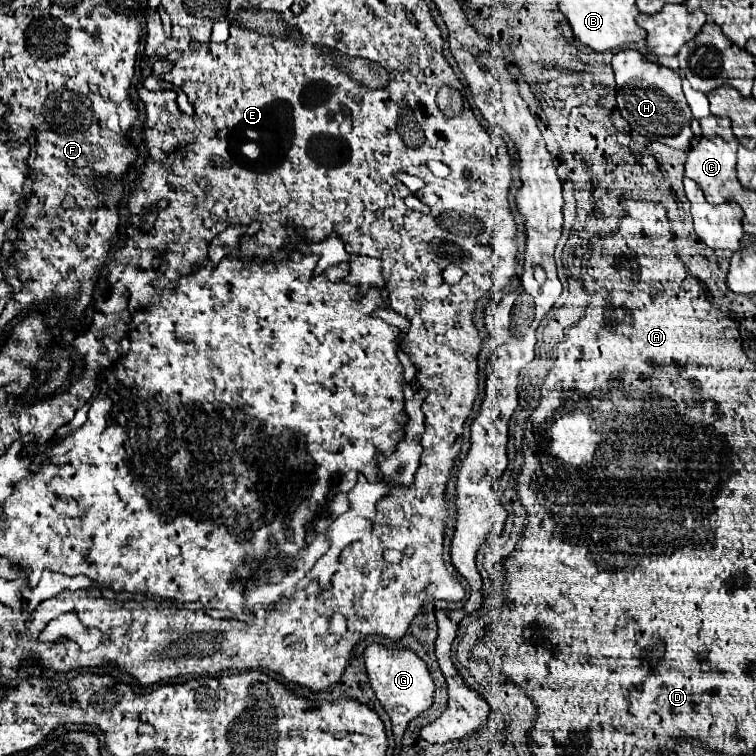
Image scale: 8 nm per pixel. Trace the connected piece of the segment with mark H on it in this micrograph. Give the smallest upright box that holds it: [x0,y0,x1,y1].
[611,49,693,149]

